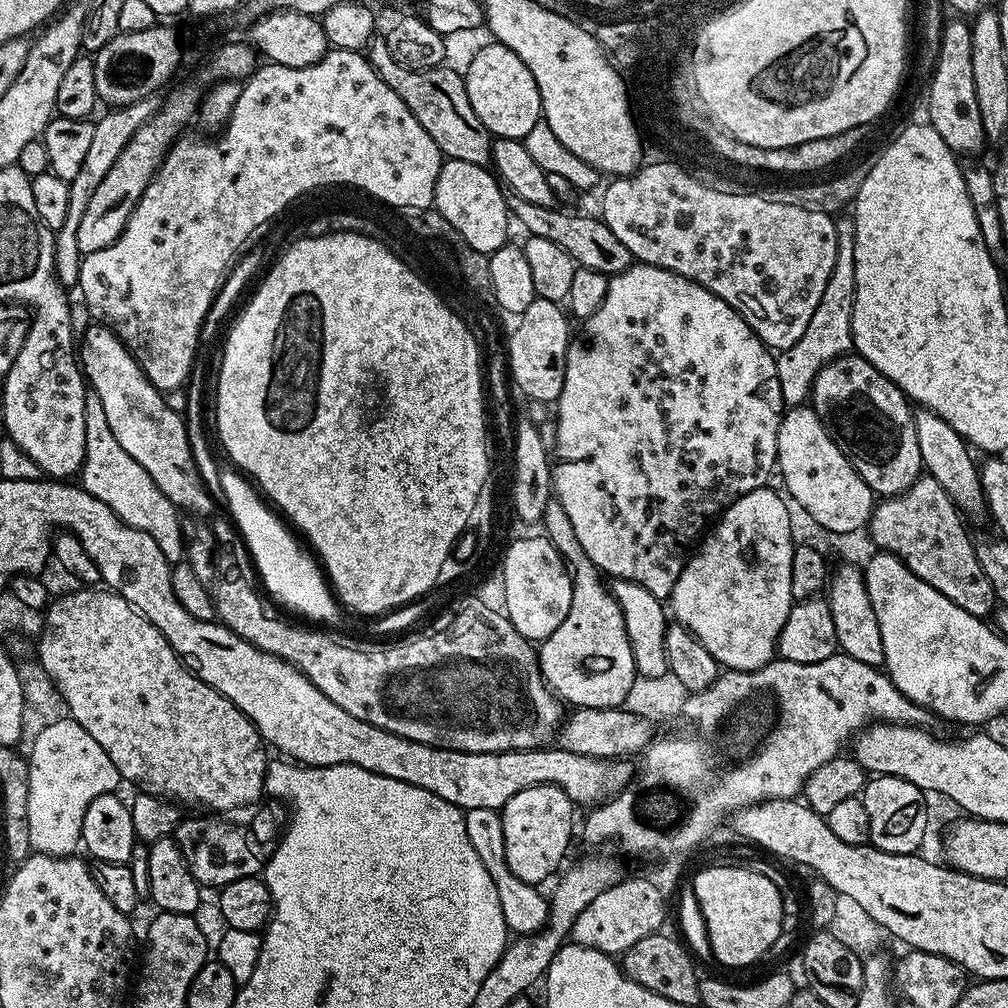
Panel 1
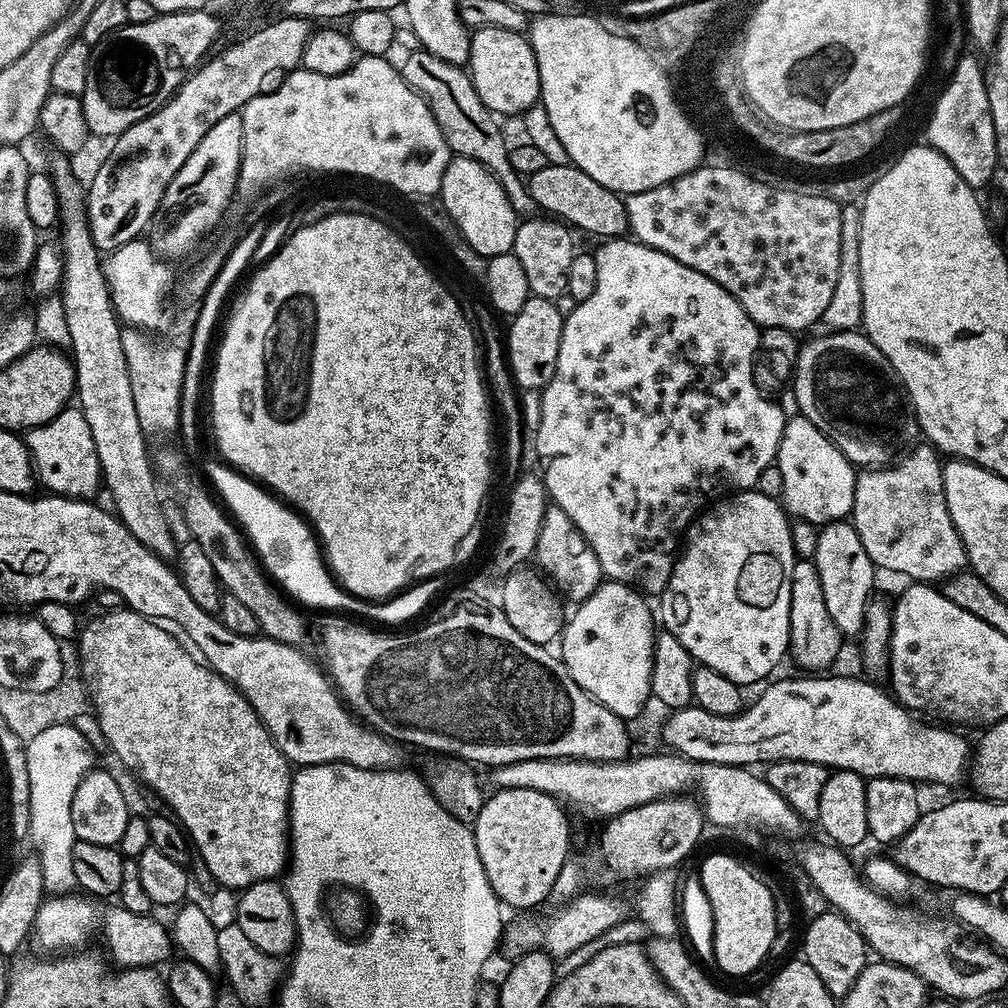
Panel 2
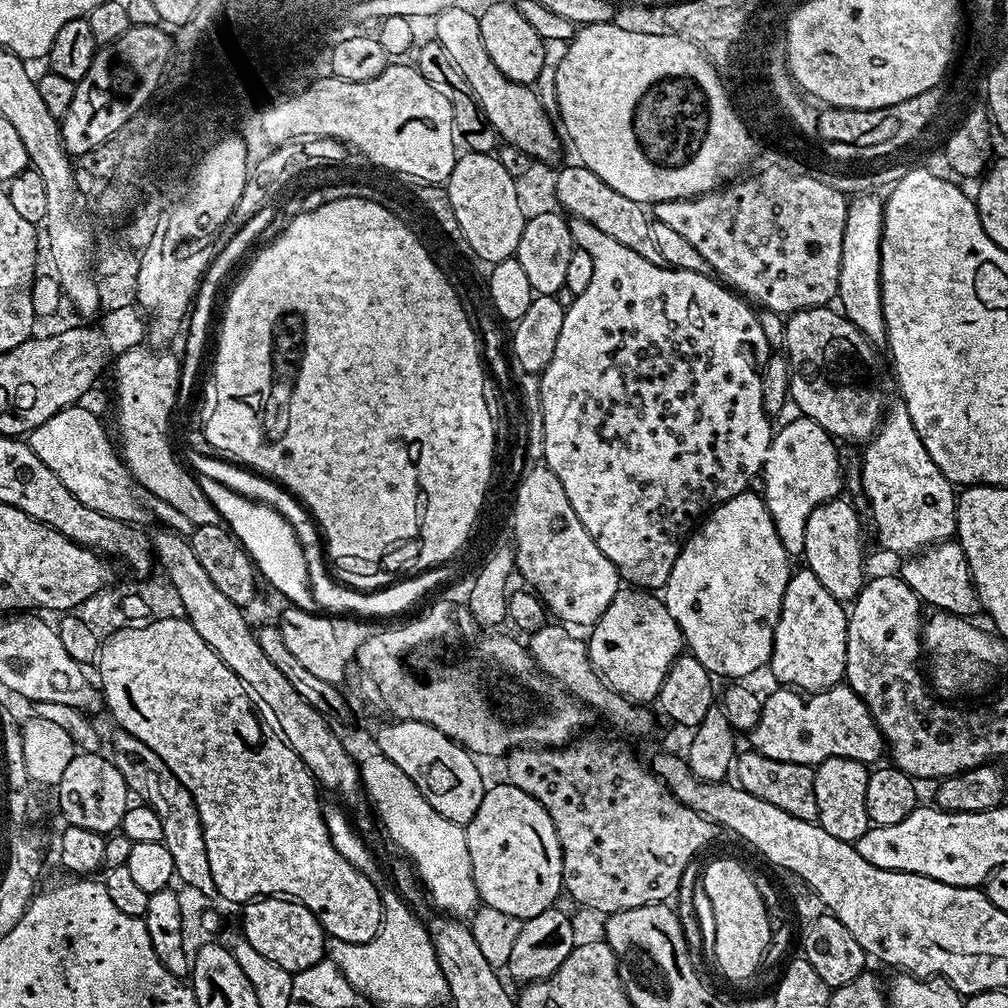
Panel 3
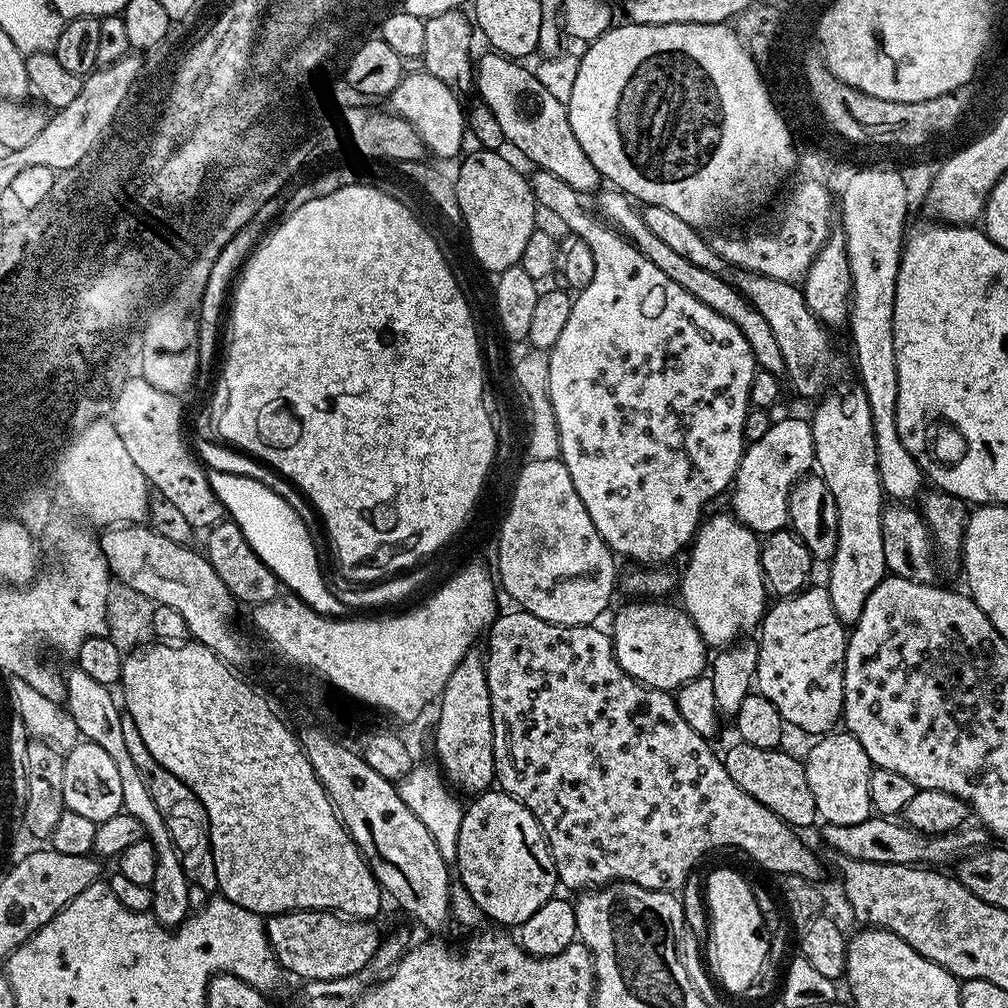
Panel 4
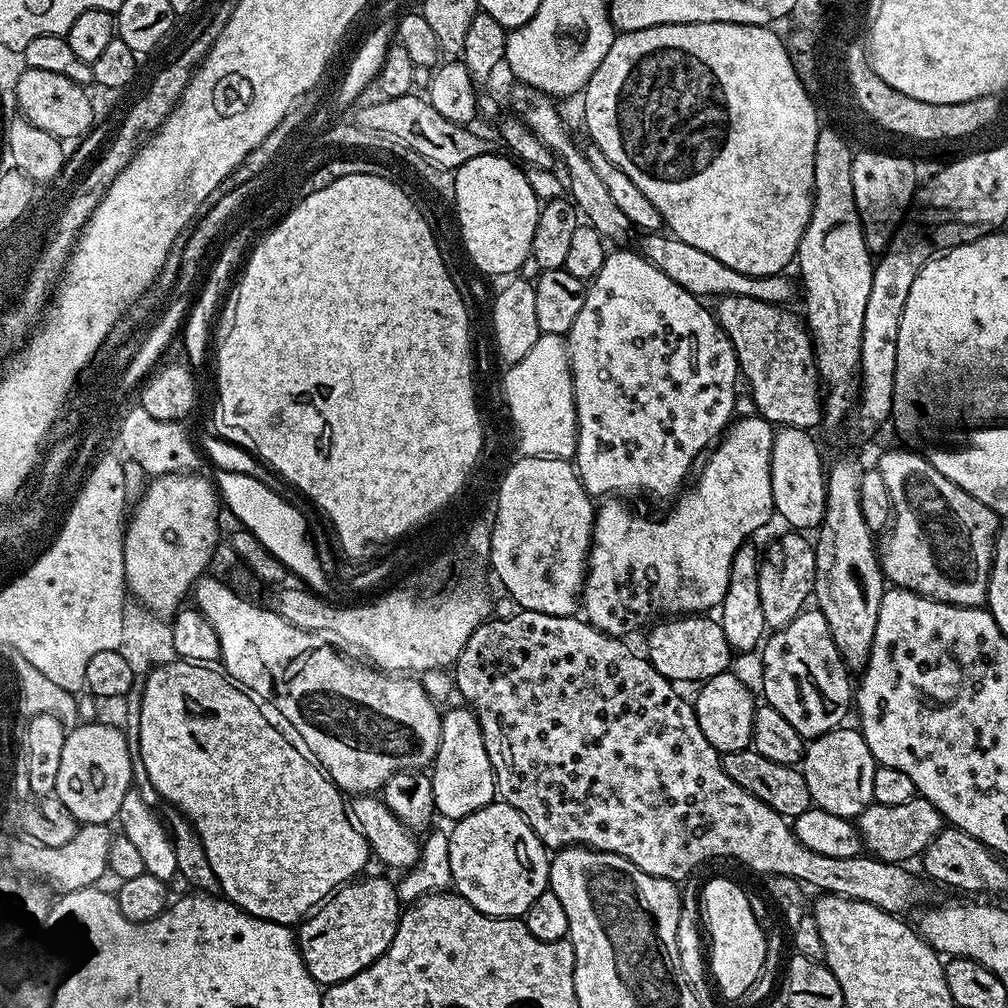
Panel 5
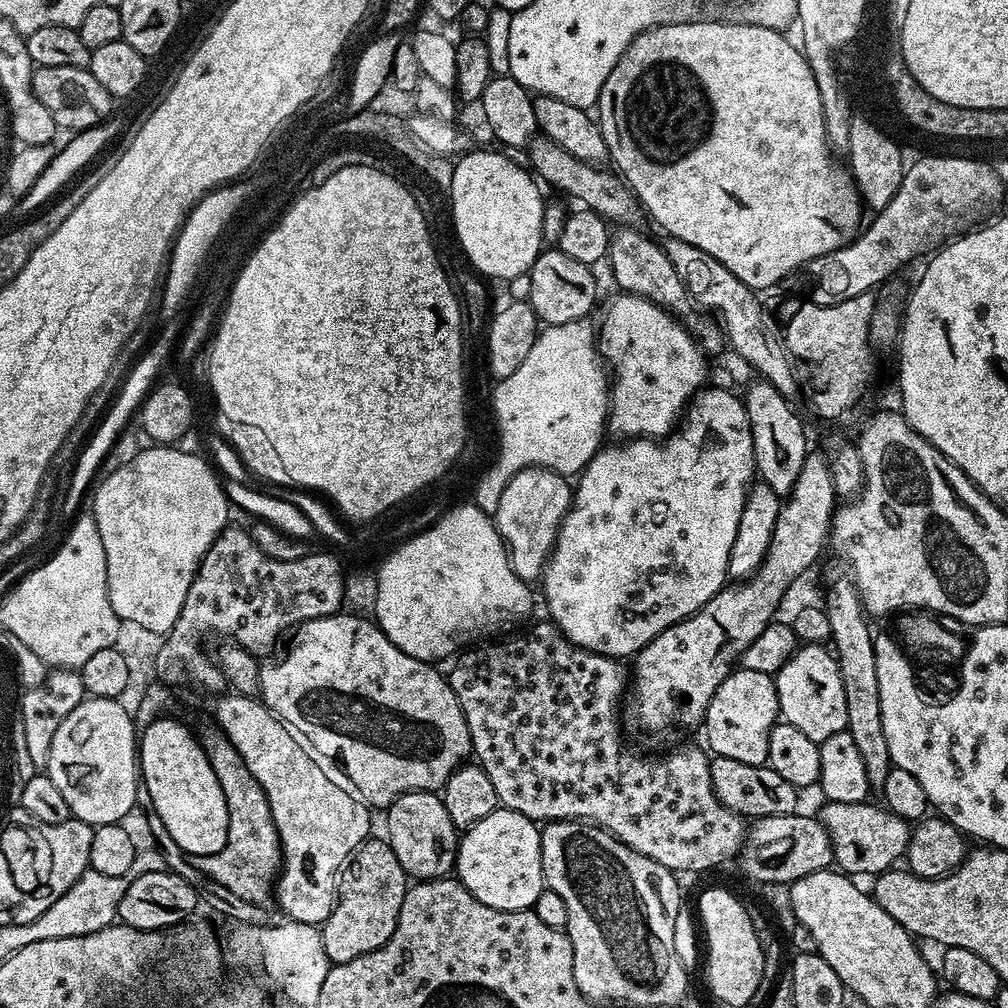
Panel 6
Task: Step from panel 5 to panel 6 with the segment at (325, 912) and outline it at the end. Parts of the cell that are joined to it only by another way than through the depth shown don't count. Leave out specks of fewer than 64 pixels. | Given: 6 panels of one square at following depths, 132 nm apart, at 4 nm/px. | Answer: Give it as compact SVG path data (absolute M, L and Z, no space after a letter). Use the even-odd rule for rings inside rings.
M369 838L352 853L342 875L338 880L336 905L330 918L322 925L322 942L332 964L350 962L362 954L370 954L378 950L394 934L394 926L398 922L398 914L402 910L404 896L408 893L410 878L402 870L402 862L394 854L392 847L383 839Z

